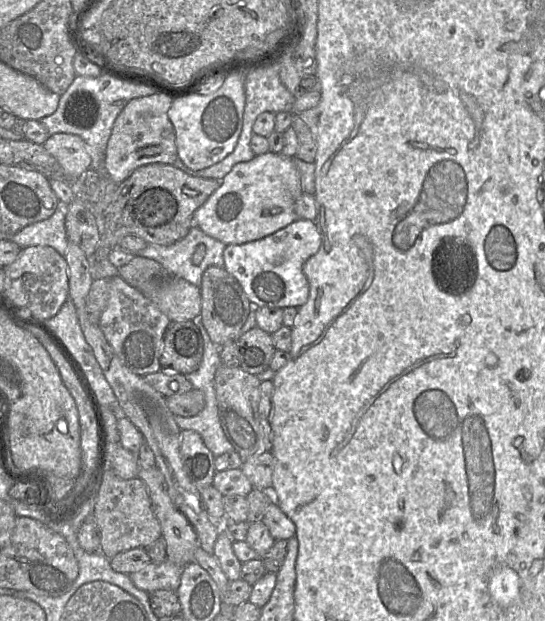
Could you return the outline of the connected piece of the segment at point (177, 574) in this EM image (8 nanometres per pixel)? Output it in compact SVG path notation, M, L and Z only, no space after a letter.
M169 560L155 564L150 562L138 572L130 574L133 584L141 590L150 593L155 590L170 590L176 592L181 583L184 567Z

